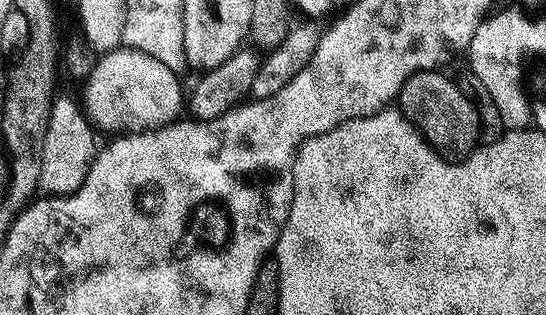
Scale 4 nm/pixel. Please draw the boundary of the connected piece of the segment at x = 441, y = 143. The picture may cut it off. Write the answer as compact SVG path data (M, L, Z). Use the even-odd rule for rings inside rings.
M440 70L415 72L402 86L398 107L439 156L460 162L478 147L482 136L480 119L472 100L462 94L451 75L448 77L444 74Z

